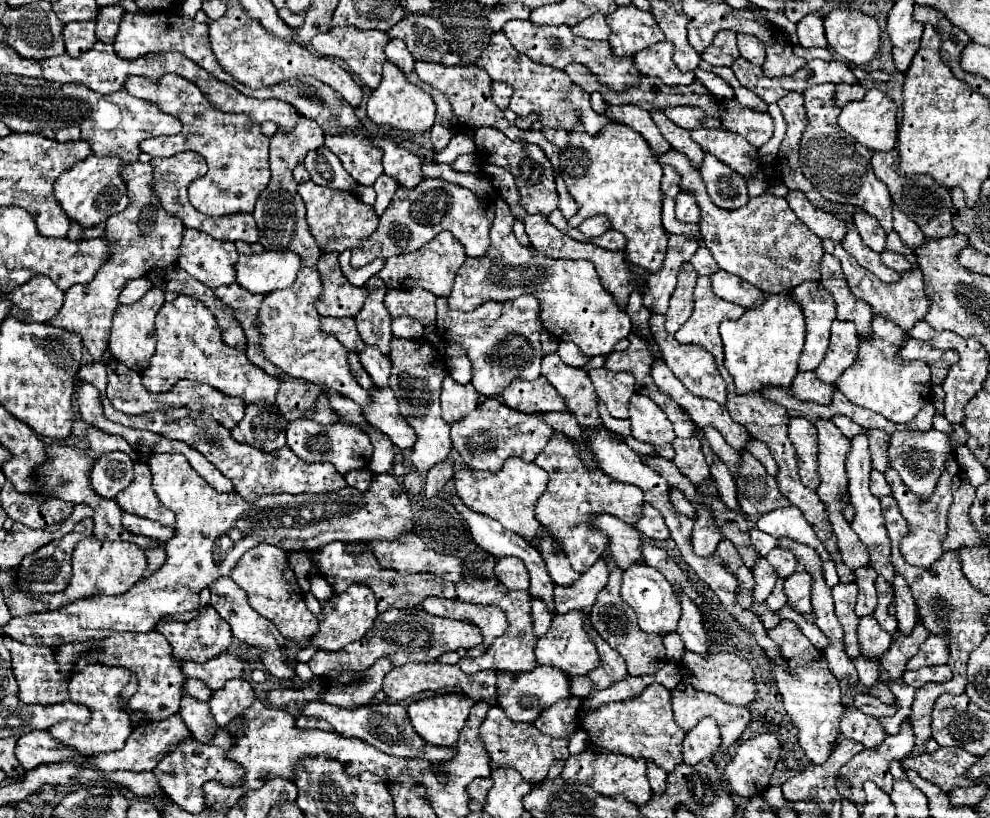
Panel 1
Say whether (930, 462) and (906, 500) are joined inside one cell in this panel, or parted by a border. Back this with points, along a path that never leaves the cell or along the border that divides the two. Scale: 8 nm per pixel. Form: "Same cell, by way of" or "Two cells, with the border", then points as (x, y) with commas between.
Two cells, with the border (899, 475), (901, 480), (909, 487), (909, 490), (919, 497), (920, 503), (925, 504), (934, 493)

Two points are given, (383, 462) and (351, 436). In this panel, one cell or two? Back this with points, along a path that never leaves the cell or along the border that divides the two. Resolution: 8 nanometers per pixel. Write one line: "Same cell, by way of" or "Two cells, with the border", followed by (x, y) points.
Two cells, with the border (366, 432), (368, 434), (368, 437), (371, 439), (374, 448), (374, 452), (368, 467)

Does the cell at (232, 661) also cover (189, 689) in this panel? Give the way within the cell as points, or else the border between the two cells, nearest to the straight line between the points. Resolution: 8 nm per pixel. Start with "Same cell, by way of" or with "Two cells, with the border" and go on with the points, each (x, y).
Two cells, with the border (188, 679), (199, 679), (200, 681), (205, 682), (205, 684), (207, 684), (207, 686), (209, 686), (209, 688), (214, 691)

